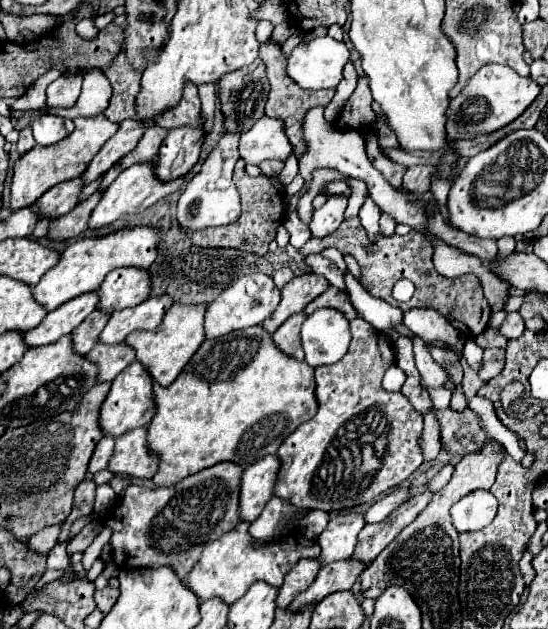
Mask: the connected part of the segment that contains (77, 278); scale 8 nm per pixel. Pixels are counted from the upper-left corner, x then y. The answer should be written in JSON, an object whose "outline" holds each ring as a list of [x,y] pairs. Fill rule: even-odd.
{"outline":[[[135,226],[135,228],[121,228],[115,230],[107,236],[99,236],[99,238],[81,238],[73,244],[69,244],[65,248],[65,252],[61,254],[61,260],[55,268],[51,268],[37,286],[33,286],[33,296],[37,302],[41,302],[47,312],[55,310],[57,306],[61,306],[63,302],[97,290],[97,284],[101,284],[101,280],[105,280],[105,276],[121,266],[137,266],[137,268],[149,268],[149,264],[153,264],[153,260],[157,258],[157,250],[159,250],[159,228],[155,226]]]}

